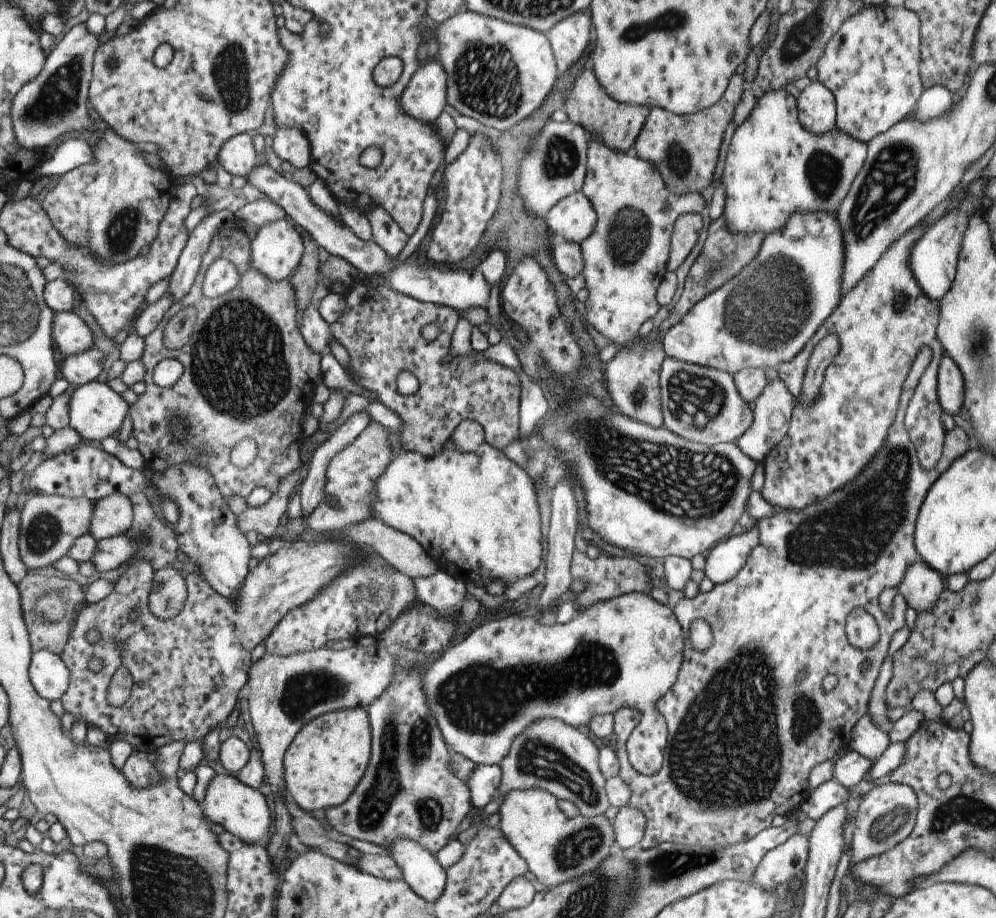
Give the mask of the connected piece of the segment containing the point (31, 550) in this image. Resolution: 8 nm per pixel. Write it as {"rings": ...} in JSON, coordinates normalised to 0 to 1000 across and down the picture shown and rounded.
{"rings":[[[37,539],[22,549],[18,569],[18,602],[21,612],[29,621],[53,617],[57,609],[67,605],[73,589],[88,580],[93,548],[85,541]]]}

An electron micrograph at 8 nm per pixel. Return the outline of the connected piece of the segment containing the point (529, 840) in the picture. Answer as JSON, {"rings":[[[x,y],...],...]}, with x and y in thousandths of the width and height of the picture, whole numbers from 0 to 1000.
{"rings":[[[541,857],[507,864],[498,886],[501,888],[499,902],[507,915],[519,927],[531,950],[539,956],[540,961],[550,967],[595,949],[599,942],[602,942],[603,937],[612,930],[611,922],[615,919],[613,895],[605,888],[584,890],[581,887],[577,891],[569,891],[562,883],[559,870]]]}

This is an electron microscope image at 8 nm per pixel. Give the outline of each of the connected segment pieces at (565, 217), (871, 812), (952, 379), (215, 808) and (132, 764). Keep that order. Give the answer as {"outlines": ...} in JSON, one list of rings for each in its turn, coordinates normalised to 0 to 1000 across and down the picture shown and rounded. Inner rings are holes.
{"outlines":[[[[583,207],[560,218],[546,235],[556,259],[582,266],[598,243],[598,231]]],[[[892,852],[879,856],[867,865],[861,876],[858,889],[858,902],[855,906],[852,925],[854,926],[854,935],[852,946],[856,940],[867,938],[869,935],[881,932],[899,922],[904,915],[907,915],[914,908],[918,901],[920,892],[920,867],[917,859],[907,853]]],[[[945,388],[940,407],[940,428],[947,450],[961,451],[968,435],[968,416],[965,404],[955,389]]],[[[215,843],[206,857],[204,876],[205,889],[223,900],[226,905],[244,917],[266,920],[272,904],[272,886],[266,869],[250,855],[244,854],[237,845]]],[[[132,818],[120,840],[126,850],[138,859],[153,857],[161,850],[159,839],[148,828],[144,818]]]]}

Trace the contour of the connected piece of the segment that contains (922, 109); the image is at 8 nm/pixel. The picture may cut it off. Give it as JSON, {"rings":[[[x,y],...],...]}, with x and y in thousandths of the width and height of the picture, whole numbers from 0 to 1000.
{"rings":[[[937,93],[926,97],[914,126],[922,132],[929,133],[948,125],[953,120],[955,112],[955,100],[948,94]]]}

